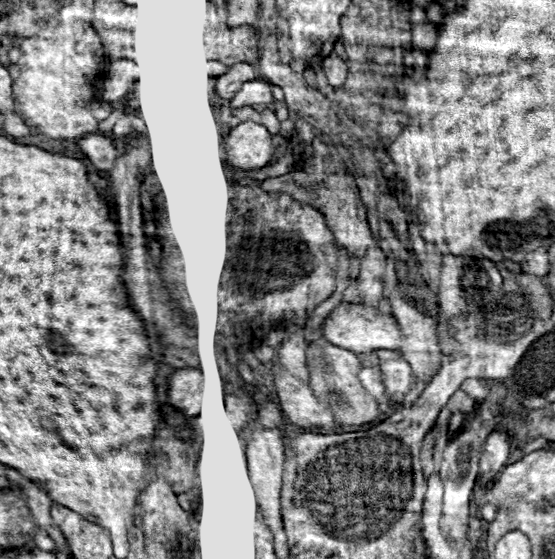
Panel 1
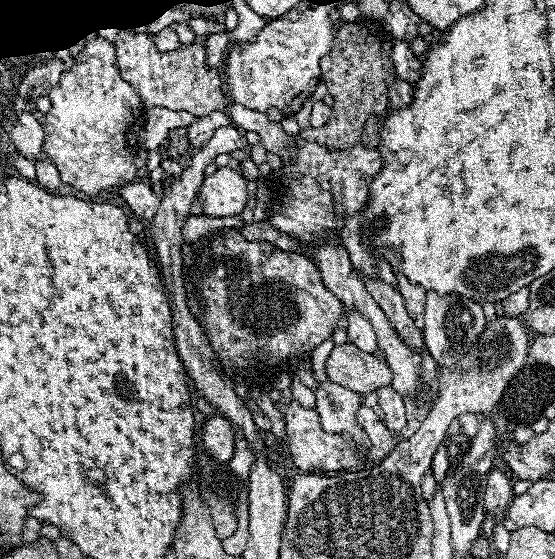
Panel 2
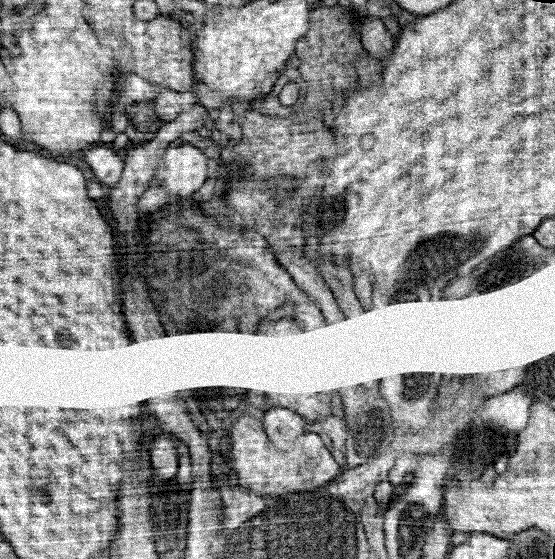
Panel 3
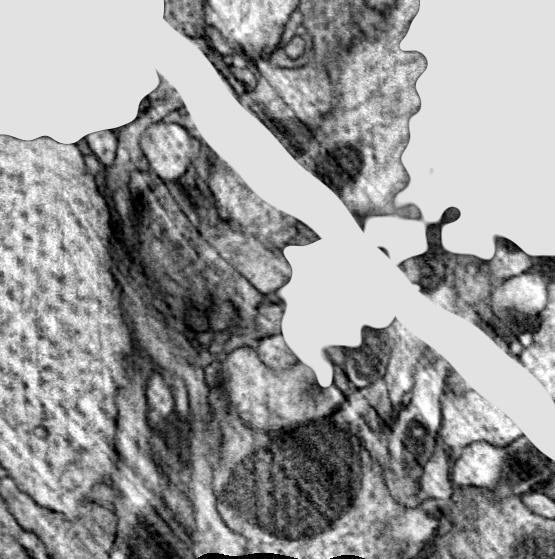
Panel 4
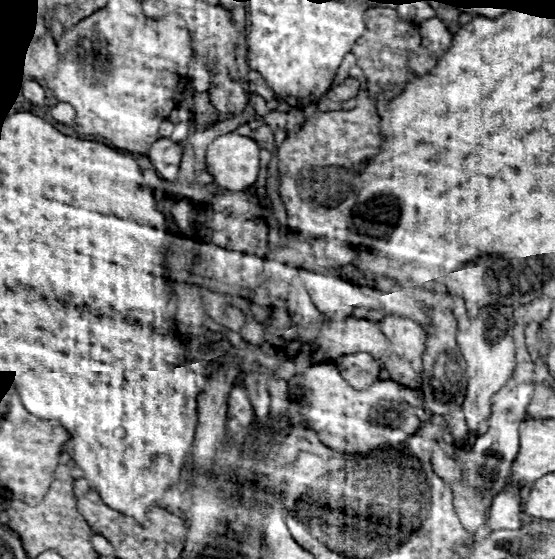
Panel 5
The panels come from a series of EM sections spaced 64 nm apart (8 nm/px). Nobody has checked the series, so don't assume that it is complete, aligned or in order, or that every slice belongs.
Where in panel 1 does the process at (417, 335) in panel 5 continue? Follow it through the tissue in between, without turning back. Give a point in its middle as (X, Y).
(373, 264)

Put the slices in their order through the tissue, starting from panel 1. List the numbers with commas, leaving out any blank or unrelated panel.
1, 2, 3, 4, 5

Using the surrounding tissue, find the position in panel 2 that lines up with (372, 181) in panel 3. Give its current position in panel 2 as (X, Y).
(412, 197)

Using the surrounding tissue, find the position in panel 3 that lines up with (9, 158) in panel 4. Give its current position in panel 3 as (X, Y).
(8, 182)

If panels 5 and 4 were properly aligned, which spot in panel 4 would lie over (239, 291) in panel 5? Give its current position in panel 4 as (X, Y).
(177, 281)

